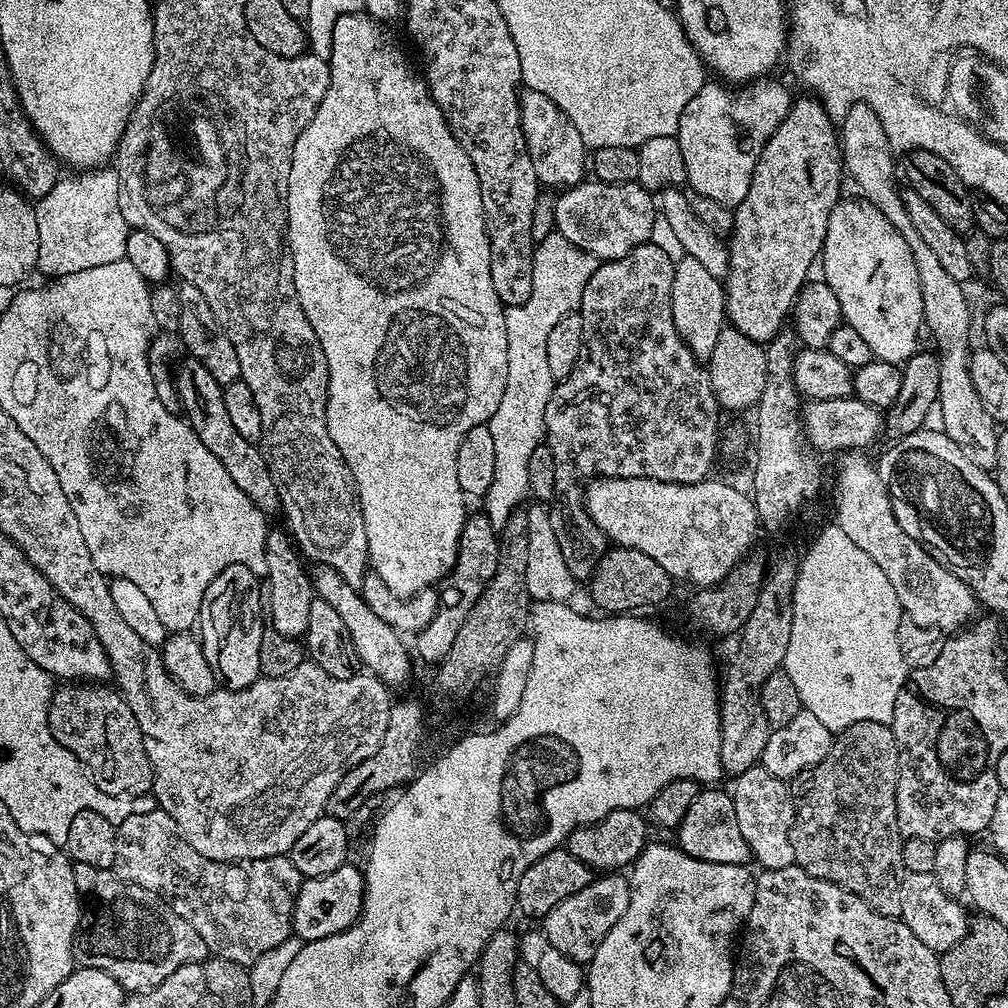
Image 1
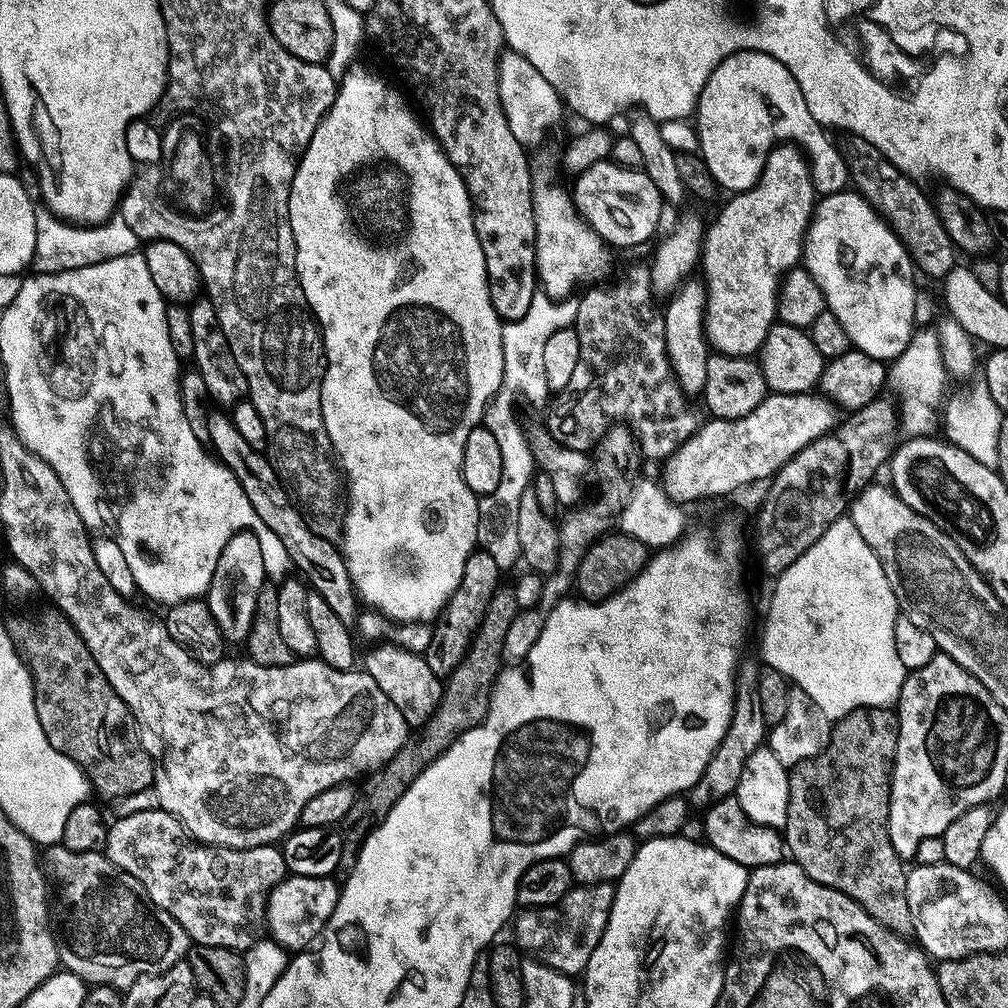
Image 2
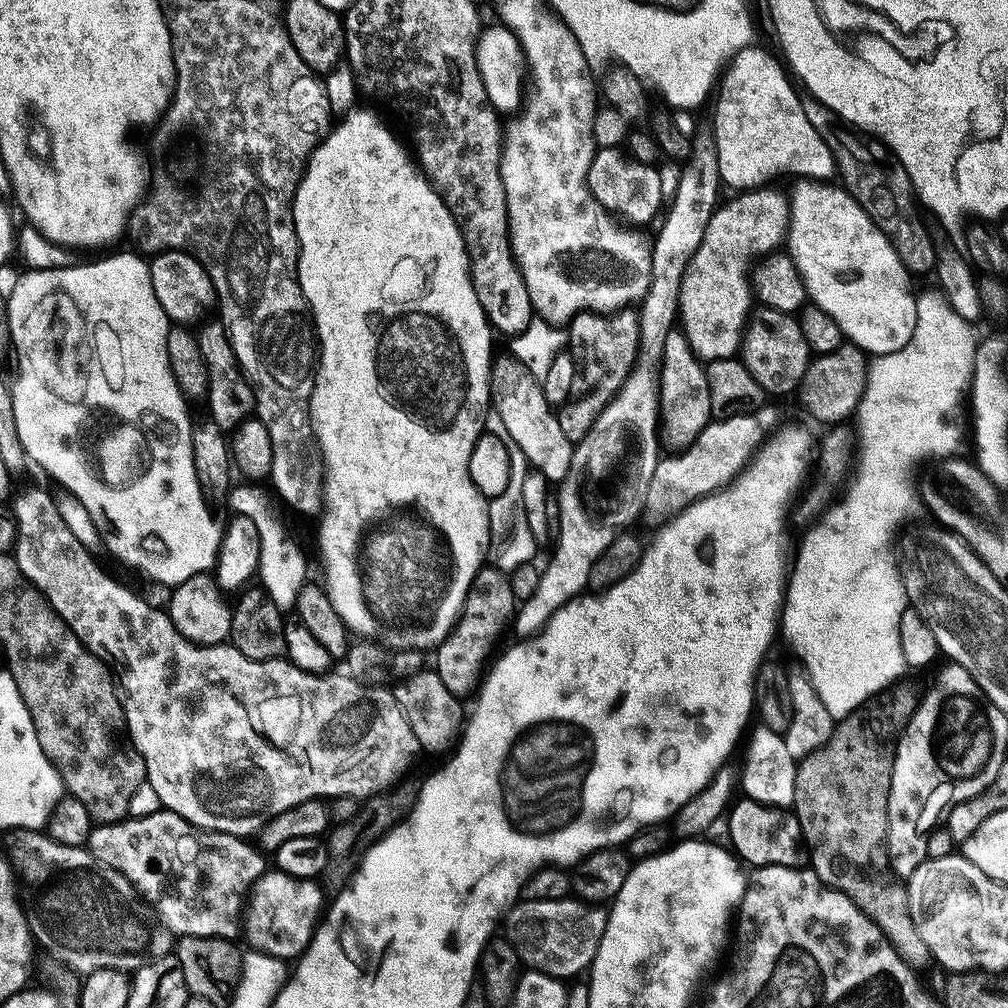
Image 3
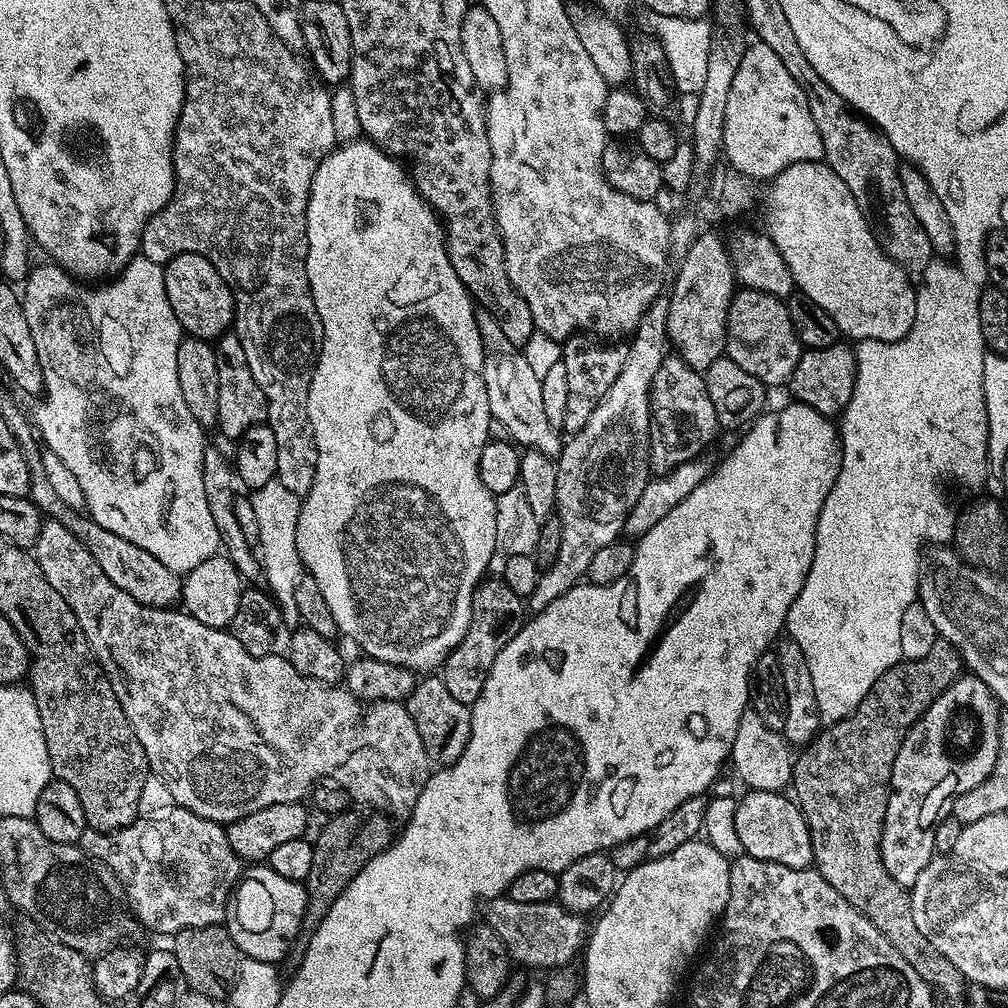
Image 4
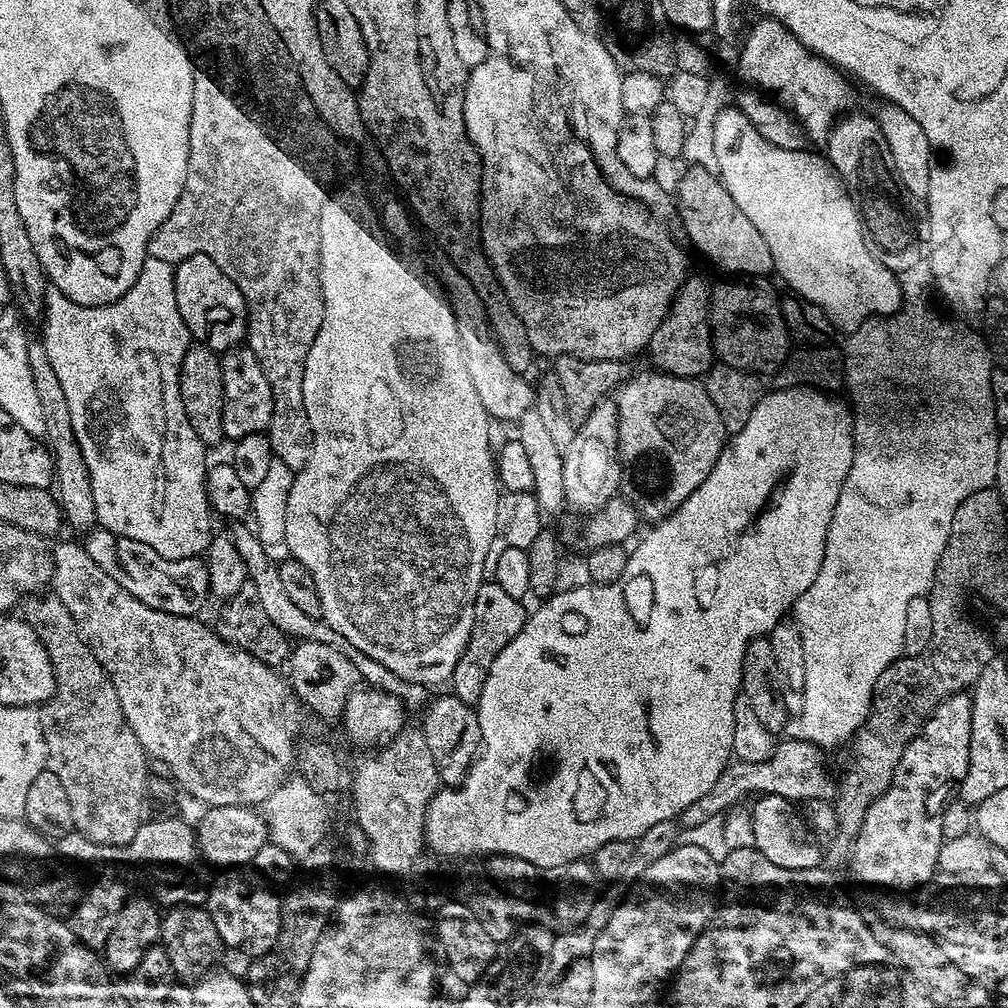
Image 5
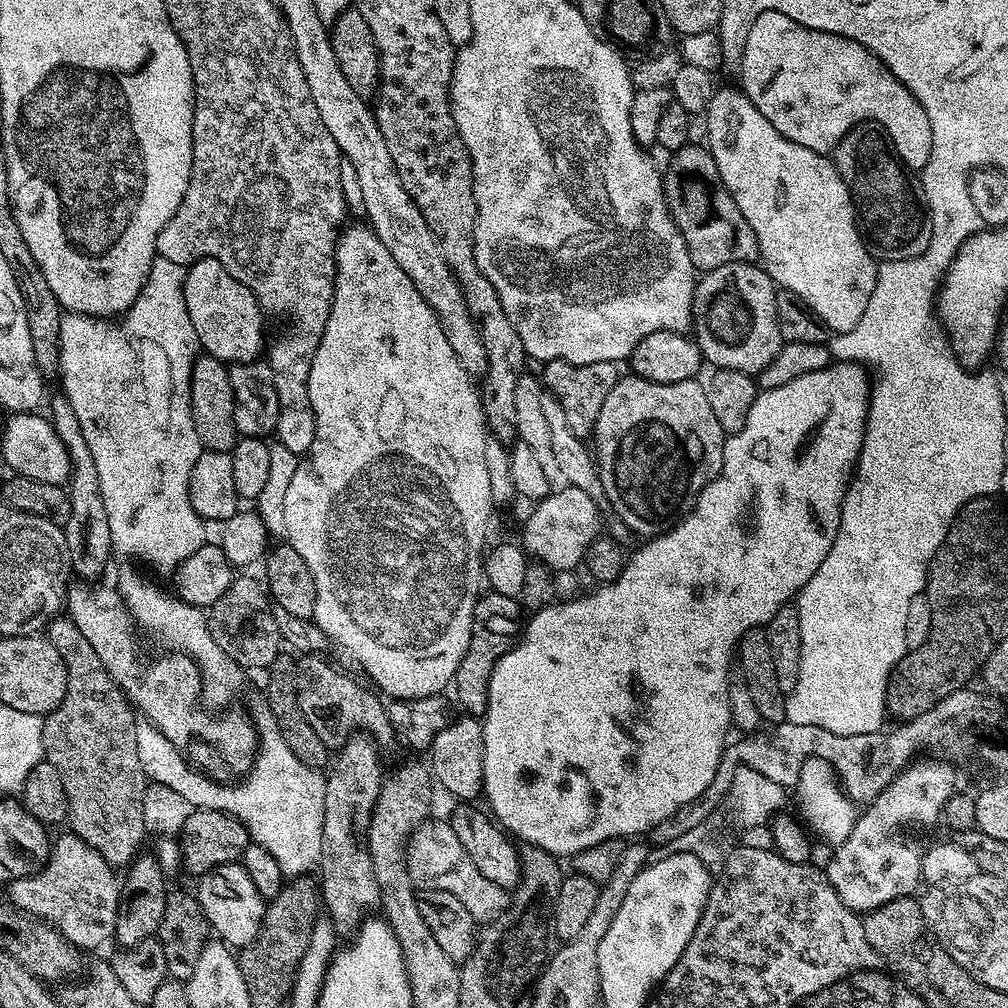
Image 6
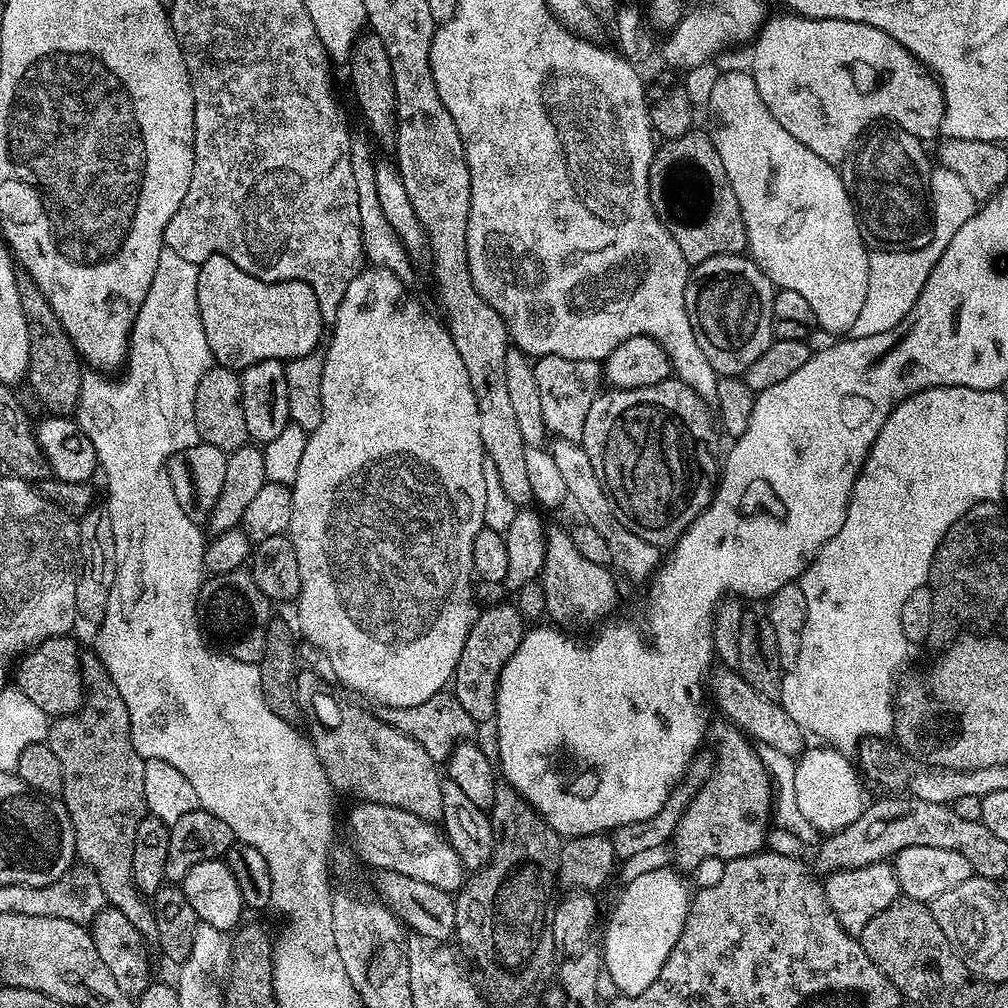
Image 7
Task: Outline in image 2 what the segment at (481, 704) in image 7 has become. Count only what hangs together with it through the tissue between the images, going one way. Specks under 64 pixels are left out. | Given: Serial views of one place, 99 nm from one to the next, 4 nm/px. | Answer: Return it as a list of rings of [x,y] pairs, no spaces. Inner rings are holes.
[[[477,550],[470,554],[470,558],[466,558],[466,570],[462,570],[462,582],[458,582],[458,590],[454,590],[443,612],[435,621],[430,644],[422,654],[424,661],[430,666],[430,670],[434,670],[436,676],[447,678],[468,653],[472,636],[486,614],[486,606],[490,606],[490,598],[496,589],[501,587],[500,576],[502,569],[488,552]]]

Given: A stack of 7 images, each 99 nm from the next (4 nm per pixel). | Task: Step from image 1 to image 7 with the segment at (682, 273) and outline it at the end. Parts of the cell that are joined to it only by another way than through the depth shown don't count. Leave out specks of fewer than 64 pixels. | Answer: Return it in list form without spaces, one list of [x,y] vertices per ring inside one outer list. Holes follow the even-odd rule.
[[[669,378],[654,386],[601,391],[594,402],[590,402],[586,426],[582,429],[582,443],[586,454],[590,454],[594,474],[598,474],[608,497],[614,502],[620,521],[634,530],[638,538],[646,538],[646,542],[671,546],[712,501],[718,483],[715,431],[714,416],[706,401],[690,390],[690,386]]]

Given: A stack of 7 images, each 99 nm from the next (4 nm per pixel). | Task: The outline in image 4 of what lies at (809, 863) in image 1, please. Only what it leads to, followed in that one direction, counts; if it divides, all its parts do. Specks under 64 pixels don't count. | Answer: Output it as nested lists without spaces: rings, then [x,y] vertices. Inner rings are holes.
[[[937,639],[934,650],[926,654],[926,658],[917,660],[901,659],[890,670],[886,670],[870,686],[866,698],[858,702],[858,706],[848,716],[841,720],[829,723],[817,735],[811,744],[803,749],[804,752],[795,757],[792,762],[791,791],[794,799],[800,806],[800,812],[806,818],[806,826],[810,830],[810,842],[812,843],[812,858],[817,872],[867,918],[867,920],[881,934],[888,939],[890,946],[914,966],[914,974],[922,978],[932,989],[937,997],[945,996],[948,1000],[963,1001],[966,996],[966,981],[964,975],[926,938],[922,938],[922,930],[914,922],[914,910],[909,889],[903,888],[886,870],[880,853],[880,839],[882,838],[882,826],[884,815],[888,805],[888,792],[892,789],[892,771],[894,770],[894,758],[898,758],[898,750],[906,738],[909,730],[916,725],[918,718],[926,709],[936,701],[938,694],[945,692],[953,682],[962,674],[962,661],[960,653],[952,644],[945,640]]]

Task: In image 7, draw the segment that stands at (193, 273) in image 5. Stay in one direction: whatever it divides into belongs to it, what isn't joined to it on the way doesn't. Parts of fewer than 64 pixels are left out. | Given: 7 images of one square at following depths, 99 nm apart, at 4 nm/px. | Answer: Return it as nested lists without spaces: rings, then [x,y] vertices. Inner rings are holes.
[[[214,254],[198,265],[198,314],[202,318],[202,330],[206,330],[206,342],[210,342],[212,359],[221,368],[243,370],[263,360],[297,360],[309,356],[321,347],[320,335],[325,335],[326,322],[318,306],[314,290],[301,280],[266,282],[246,274],[230,258]]]

